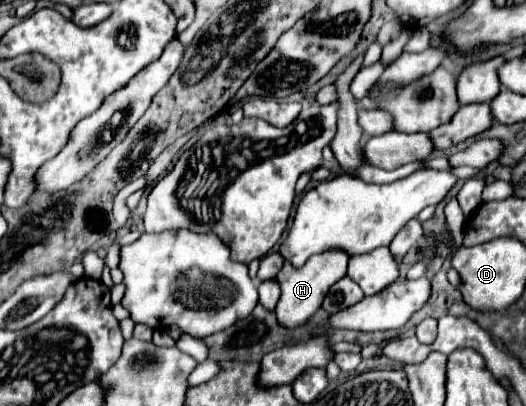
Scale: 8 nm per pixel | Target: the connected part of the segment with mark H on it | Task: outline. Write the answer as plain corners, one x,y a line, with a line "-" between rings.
329,249
329,251
317,253
299,269
285,260
283,269
277,275
277,281
281,285
281,297
279,297
279,303
275,307
277,319
281,321
281,325
285,325
285,327
303,325
319,309
329,287
345,277
347,261
349,261
349,255
343,249

